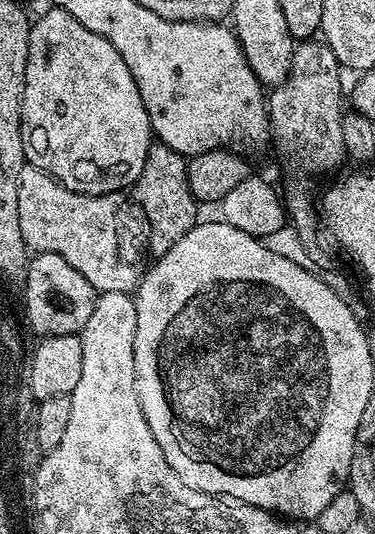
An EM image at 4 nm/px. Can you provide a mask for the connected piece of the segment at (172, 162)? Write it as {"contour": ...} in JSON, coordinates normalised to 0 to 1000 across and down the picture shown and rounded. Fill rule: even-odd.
{"contour":[[[408,266],[395,277],[379,324],[352,350],[355,360],[363,360],[360,382],[373,386],[395,412],[392,472],[408,483],[453,470],[453,463],[464,463],[464,455],[475,455],[475,448],[485,448],[485,440],[496,440],[496,433],[528,418],[528,378],[507,358],[499,303],[499,296],[437,268]]]}

